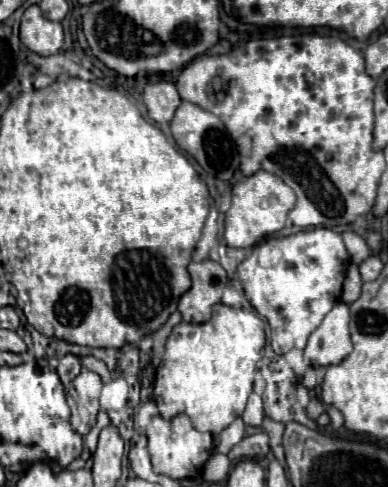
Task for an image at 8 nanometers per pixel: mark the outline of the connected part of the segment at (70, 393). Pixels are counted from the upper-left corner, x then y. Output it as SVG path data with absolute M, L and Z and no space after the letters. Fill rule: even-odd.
M82 370L64 390L68 406L72 410L70 426L74 432L86 436L90 428L96 424L98 416L98 396L102 390L102 380L98 374L90 370Z

